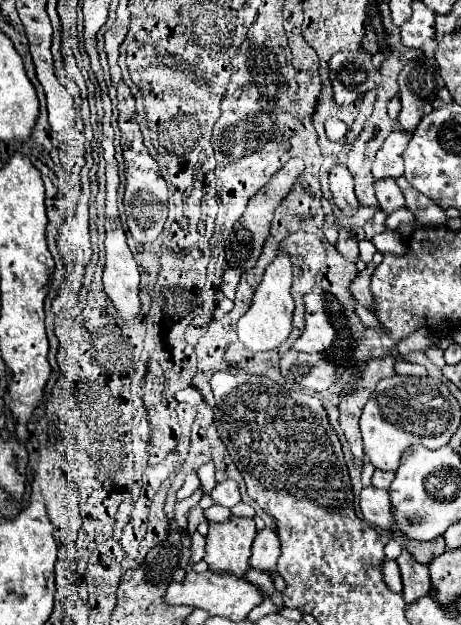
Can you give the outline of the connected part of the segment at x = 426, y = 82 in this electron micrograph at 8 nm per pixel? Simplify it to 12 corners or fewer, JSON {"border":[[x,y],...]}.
{"border":[[436,60],[402,68],[400,130],[412,132],[444,88]]}

